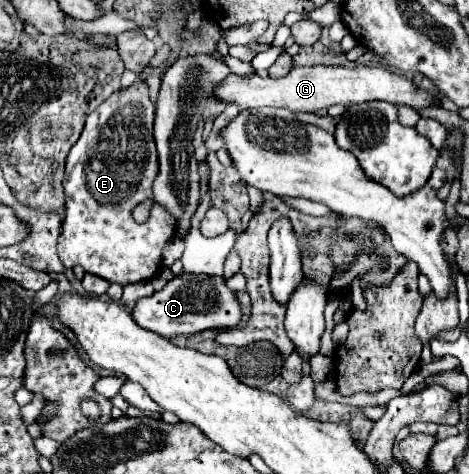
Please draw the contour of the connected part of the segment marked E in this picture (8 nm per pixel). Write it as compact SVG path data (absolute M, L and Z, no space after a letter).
M144 80L112 94L86 118L82 136L72 146L66 158L66 218L62 224L62 234L58 238L58 256L66 268L82 266L88 274L126 286L152 280L162 266L162 250L172 240L174 220L170 220L170 216L166 216L166 212L162 212L162 208L158 208L158 204L154 202L148 222L140 224L132 218L132 210L138 204L152 200L152 180L154 172L158 172L158 154L152 140L152 122L154 106L150 102L148 84Z

